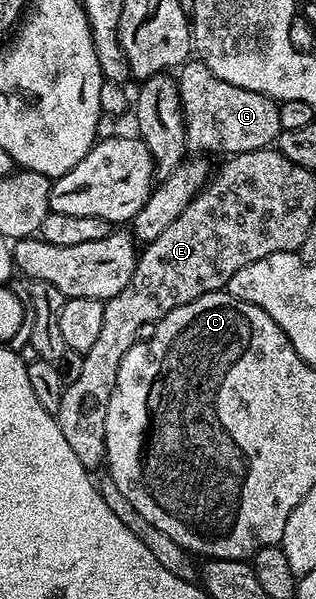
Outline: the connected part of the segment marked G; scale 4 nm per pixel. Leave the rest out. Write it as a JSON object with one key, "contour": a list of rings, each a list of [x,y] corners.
{"contour":[[[198,57],[188,58],[182,67],[178,68],[177,78],[181,105],[183,106],[183,120],[187,122],[187,145],[192,152],[207,153],[212,151],[218,157],[230,157],[259,151],[262,147],[271,147],[279,138],[279,103],[267,95],[250,91],[244,87],[233,85],[231,81],[221,81],[209,65],[205,65]]]}

